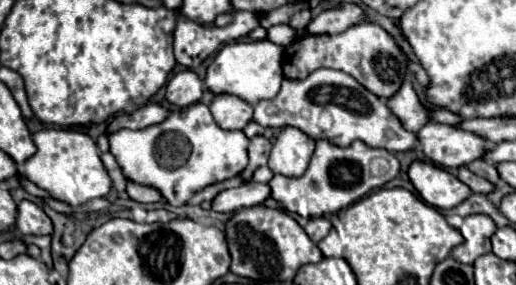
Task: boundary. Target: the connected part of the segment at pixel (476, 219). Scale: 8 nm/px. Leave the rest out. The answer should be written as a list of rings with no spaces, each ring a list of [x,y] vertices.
[[[483,213],[467,215],[465,223],[459,229],[465,241],[451,251],[451,257],[459,263],[473,263],[479,255],[489,253],[491,251],[489,239],[495,233],[495,229],[497,227],[489,215],[483,215]]]

